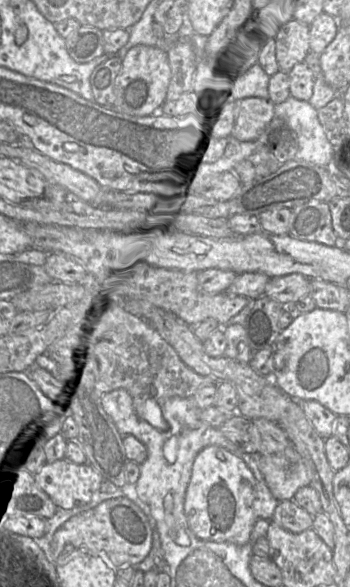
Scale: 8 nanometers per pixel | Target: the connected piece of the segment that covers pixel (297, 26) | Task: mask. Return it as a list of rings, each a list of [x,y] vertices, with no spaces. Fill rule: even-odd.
[[[291,16],[272,33],[271,40],[278,71],[289,73],[294,65],[304,61],[310,51],[307,24]]]

